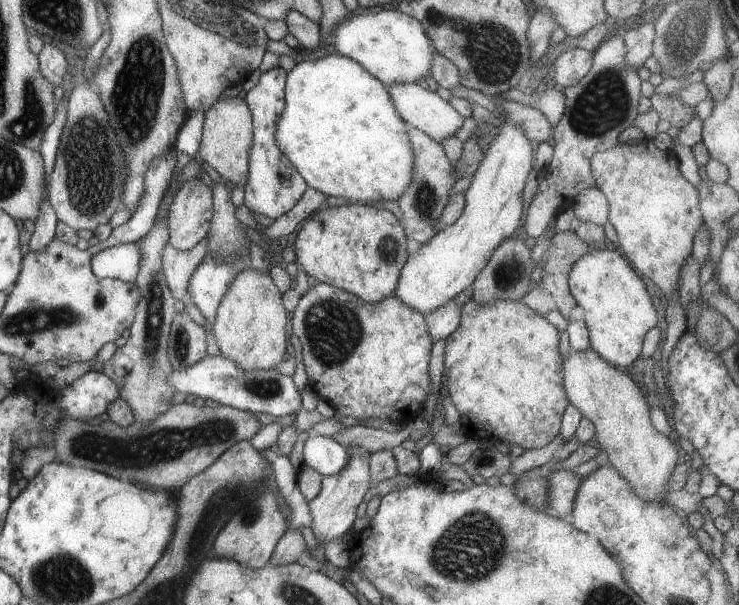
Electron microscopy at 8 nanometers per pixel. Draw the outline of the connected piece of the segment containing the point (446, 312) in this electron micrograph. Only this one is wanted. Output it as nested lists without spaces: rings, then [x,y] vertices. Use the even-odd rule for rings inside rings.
[[[449,299],[445,304],[424,315],[427,332],[433,342],[447,340],[457,328],[461,307],[461,304],[454,304],[453,299]]]

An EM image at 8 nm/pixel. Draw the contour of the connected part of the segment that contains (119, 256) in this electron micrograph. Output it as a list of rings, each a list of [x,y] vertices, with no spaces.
[[[136,242],[121,243],[91,256],[90,269],[98,279],[107,277],[130,283],[134,282],[138,273],[140,258]]]

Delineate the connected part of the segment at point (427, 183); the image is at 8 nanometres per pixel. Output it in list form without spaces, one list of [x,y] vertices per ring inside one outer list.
[[[408,127],[407,136],[413,153],[412,180],[407,188],[398,196],[396,203],[402,214],[401,226],[406,238],[413,238],[424,243],[436,232],[434,222],[442,215],[443,207],[447,204],[447,196],[451,194],[451,186],[456,181],[455,169],[445,157],[443,148],[436,140],[427,136],[415,127]]]

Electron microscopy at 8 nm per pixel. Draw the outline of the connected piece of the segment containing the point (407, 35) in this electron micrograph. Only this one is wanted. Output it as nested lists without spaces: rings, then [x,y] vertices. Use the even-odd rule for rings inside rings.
[[[397,9],[356,13],[349,20],[343,18],[334,30],[334,48],[337,54],[359,63],[387,87],[393,83],[415,83],[430,73],[434,48],[424,28],[418,20]]]

